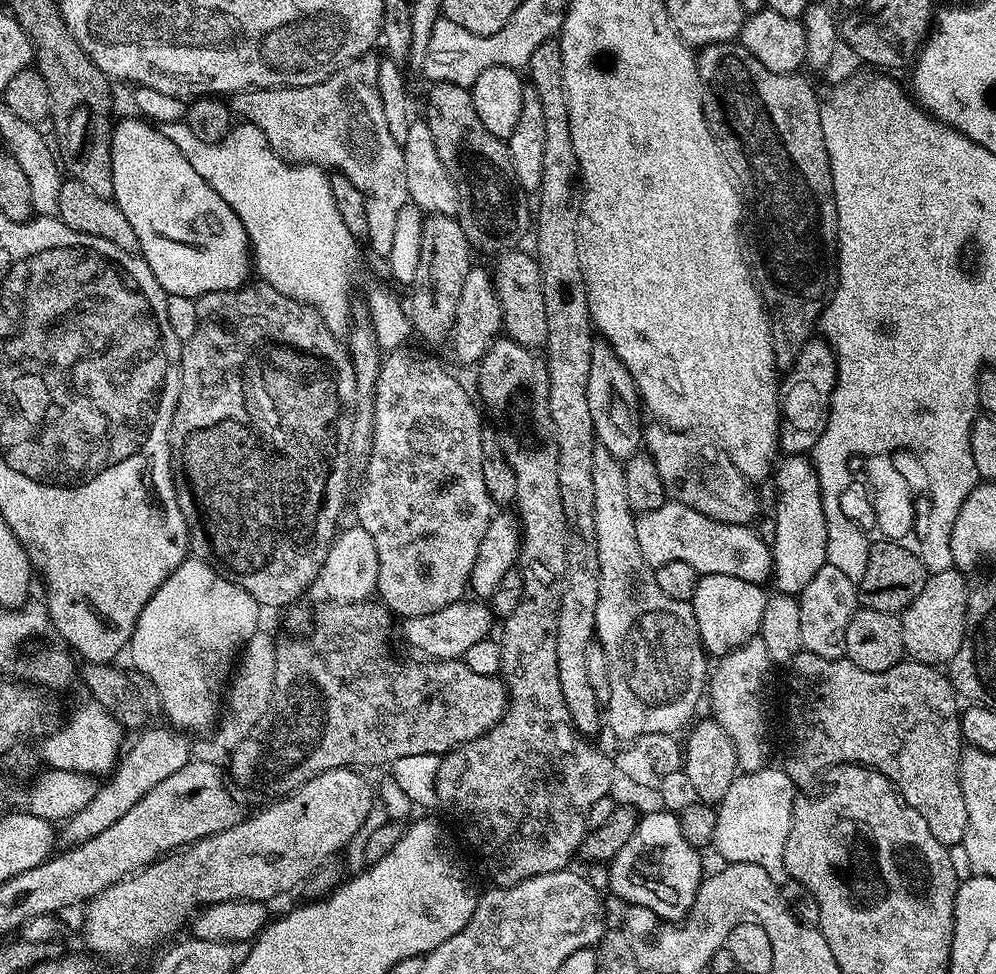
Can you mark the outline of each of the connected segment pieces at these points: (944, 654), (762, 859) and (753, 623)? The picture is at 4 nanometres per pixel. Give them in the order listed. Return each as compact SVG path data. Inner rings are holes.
M955 567L931 573L926 586L922 586L922 594L918 594L918 598L914 598L914 602L899 613L904 651L911 659L923 664L944 666L958 654L968 631L970 584L964 580L967 580L965 573Z
M765 766L757 772L745 772L730 782L730 790L716 808L716 825L711 847L729 864L750 862L762 866L778 886L789 879L784 869L786 838L792 829L792 811L798 795L797 785L784 773L783 767Z
M710 574L697 579L690 603L700 641L709 657L722 657L759 633L769 598L769 593L764 590L761 585L743 584L738 578L730 578L730 574Z

